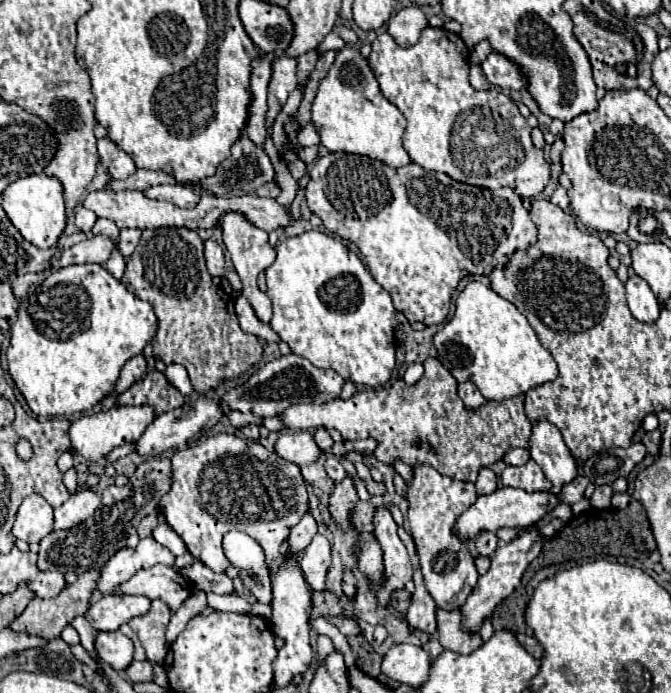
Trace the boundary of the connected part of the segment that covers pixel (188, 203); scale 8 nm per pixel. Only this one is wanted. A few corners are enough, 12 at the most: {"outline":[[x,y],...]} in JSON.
{"outline":[[156,184],[144,190],[146,198],[170,200],[180,208],[198,204],[192,188]]}

